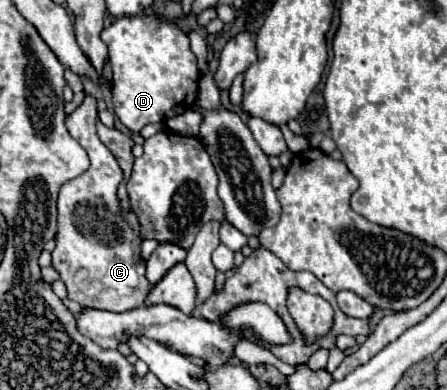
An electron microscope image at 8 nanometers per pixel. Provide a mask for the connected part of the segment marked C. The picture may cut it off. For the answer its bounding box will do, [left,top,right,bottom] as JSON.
[52,95,152,313]

